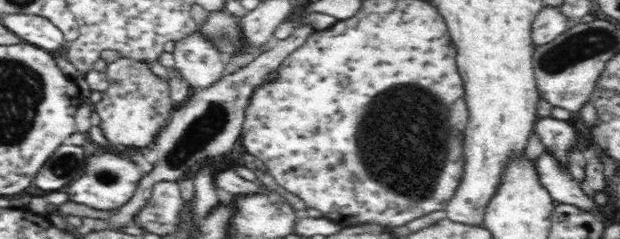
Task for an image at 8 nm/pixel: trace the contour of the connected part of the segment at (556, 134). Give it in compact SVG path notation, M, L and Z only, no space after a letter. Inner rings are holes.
M552 117L536 120L534 133L543 143L546 154L553 152L561 162L567 162L567 148L577 142L577 130L573 124Z

